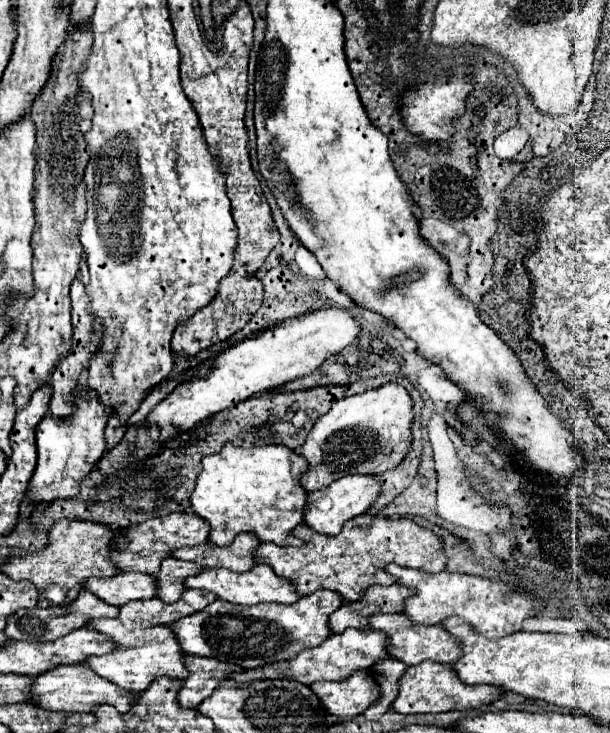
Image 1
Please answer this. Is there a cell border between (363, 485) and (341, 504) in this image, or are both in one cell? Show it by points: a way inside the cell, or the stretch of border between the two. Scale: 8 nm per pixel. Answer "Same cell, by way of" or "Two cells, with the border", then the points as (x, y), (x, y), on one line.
Same cell, by way of (352, 496)

